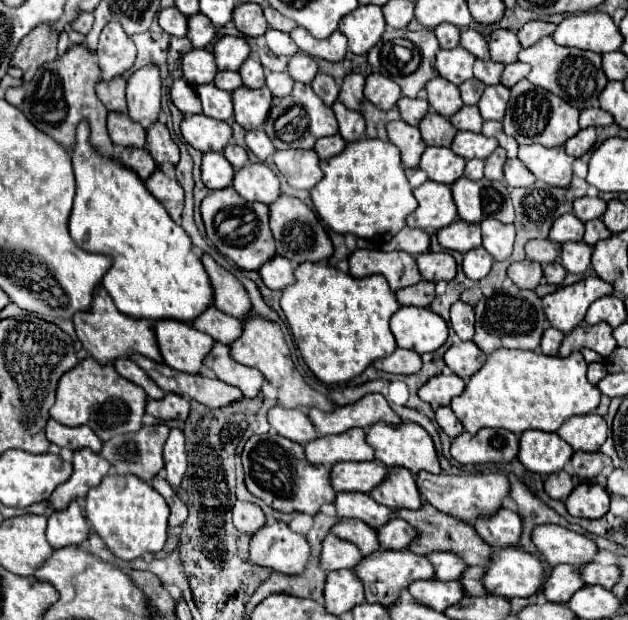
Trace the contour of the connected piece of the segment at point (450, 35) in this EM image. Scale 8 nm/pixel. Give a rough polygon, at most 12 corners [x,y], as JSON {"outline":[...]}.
{"outline":[[443,22],[433,32],[441,48],[459,46],[461,30]]}

